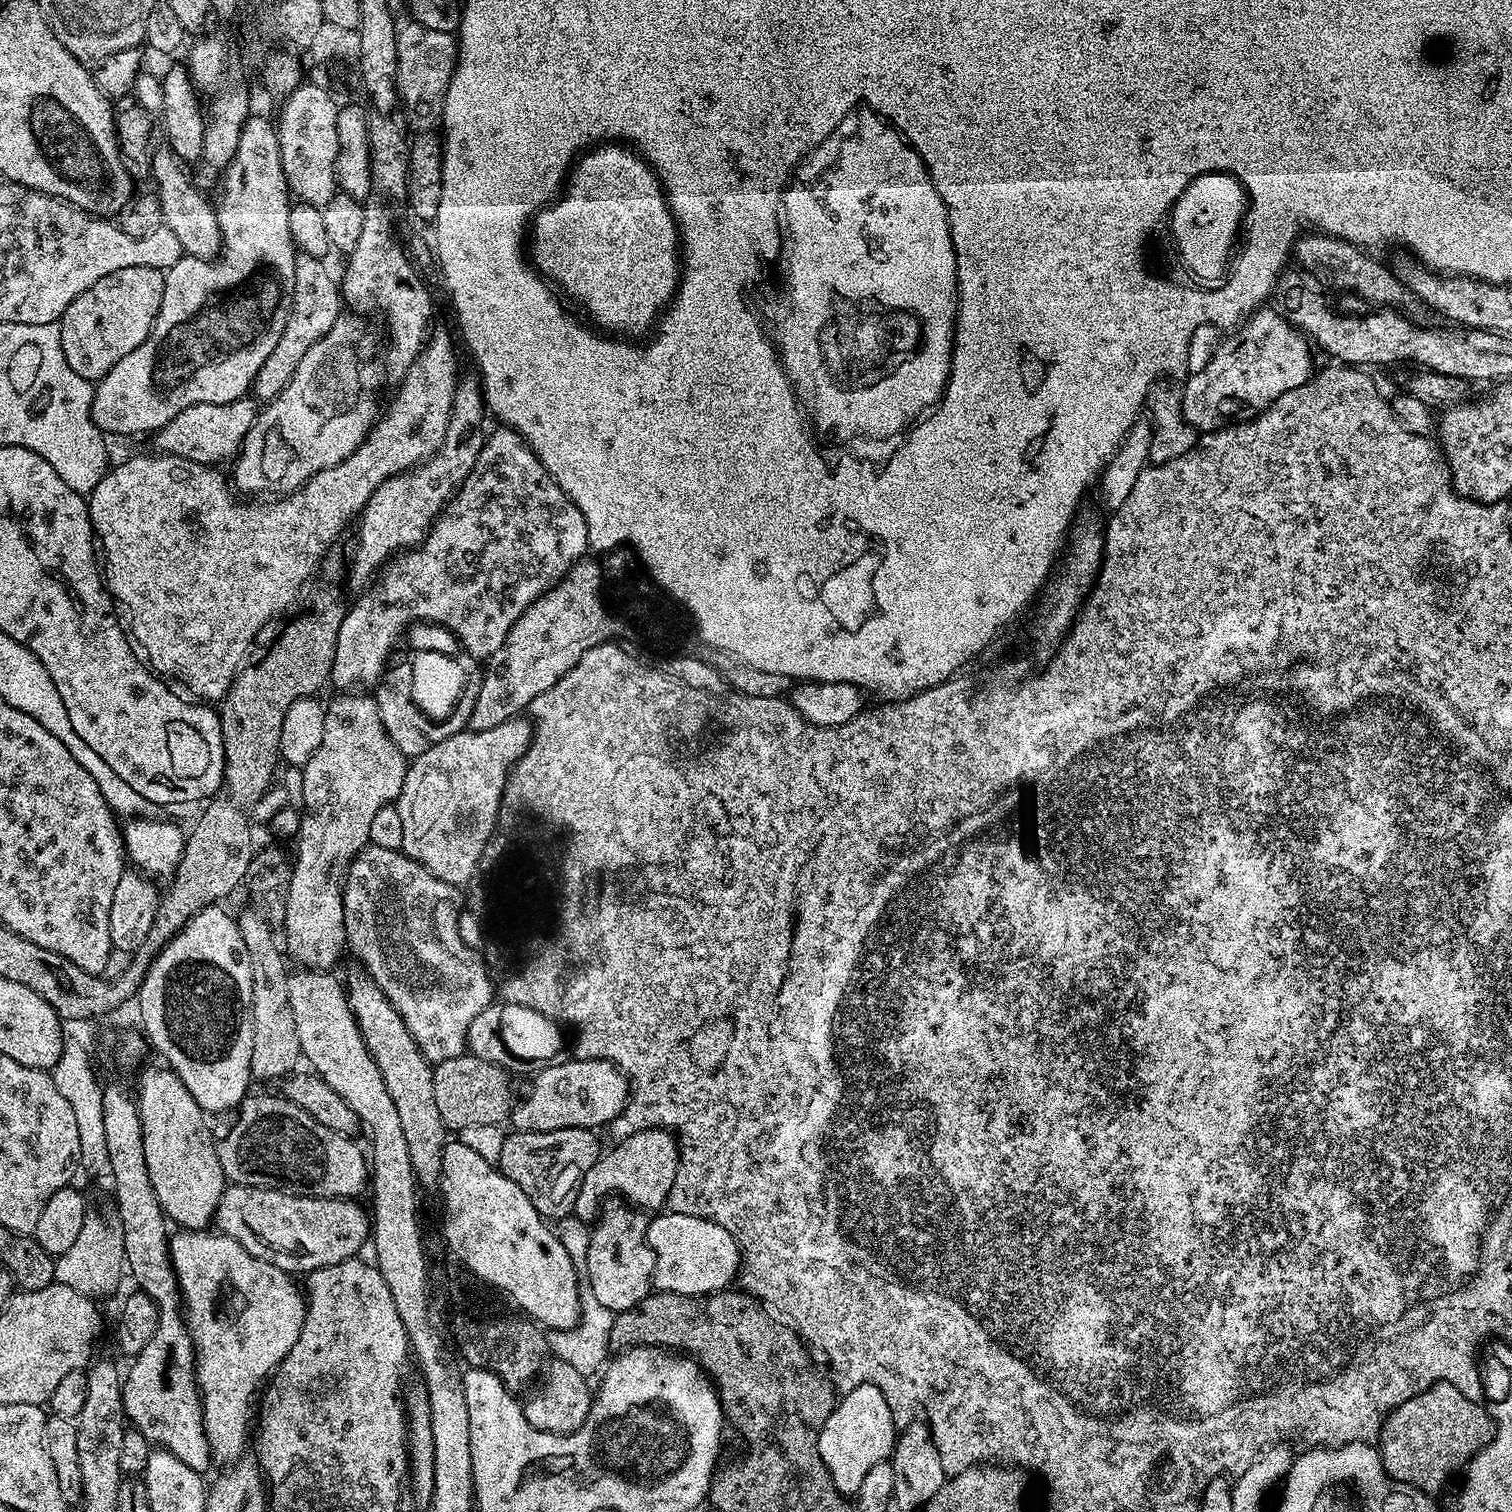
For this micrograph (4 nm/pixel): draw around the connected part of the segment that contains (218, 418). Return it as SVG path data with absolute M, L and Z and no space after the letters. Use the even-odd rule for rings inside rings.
M252 398L225 404L195 404L182 410L182 414L178 414L170 422L160 425L155 433L156 444L160 447L157 449L170 456L181 456L190 462L209 466L223 465L223 460L231 461L239 453L257 415L258 404Z

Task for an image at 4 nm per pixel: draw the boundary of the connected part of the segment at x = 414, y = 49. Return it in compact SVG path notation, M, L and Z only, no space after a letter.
M409 22L397 31L398 62L396 63L396 88L401 105L409 114L409 123L426 130L443 113L445 92L456 68L459 56L457 37L450 32L427 29L421 24Z

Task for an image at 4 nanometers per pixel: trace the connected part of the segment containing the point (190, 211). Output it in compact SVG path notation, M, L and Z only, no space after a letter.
M153 151L150 156L152 180L156 183L154 195L160 202L163 227L174 230L187 255L199 260L216 260L222 252L222 237L213 205L188 181L185 165L171 151L163 151Z

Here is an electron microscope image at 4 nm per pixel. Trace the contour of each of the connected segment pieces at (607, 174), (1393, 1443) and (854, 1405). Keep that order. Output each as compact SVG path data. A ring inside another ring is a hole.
M623 143L618 148L608 148L608 152L588 156L588 160L576 168L572 188L568 188L568 200L536 220L536 240L532 240L532 248L536 248L536 264L540 264L544 272L552 272L568 292L576 292L576 296L592 308L592 316L596 316L596 324L601 329L628 338L636 338L639 332L657 323L680 283L682 253L678 247L678 225L668 209L664 188L644 157Z
M1432 1384L1422 1390L1417 1396L1411 1396L1397 1408L1392 1409L1384 1418L1378 1437L1378 1451L1384 1472L1393 1476L1398 1482L1414 1486L1420 1492L1437 1494L1452 1480L1452 1475L1459 1473L1468 1461L1480 1449L1488 1445L1494 1435L1494 1416L1491 1411L1484 1409L1483 1403L1466 1398L1458 1386L1449 1384Z
M866 1383L843 1393L837 1399L836 1409L830 1418L826 1418L826 1426L822 1426L818 1438L818 1454L822 1454L822 1462L826 1470L830 1470L836 1489L842 1494L855 1494L862 1486L866 1474L891 1457L897 1435L898 1425L878 1386Z

